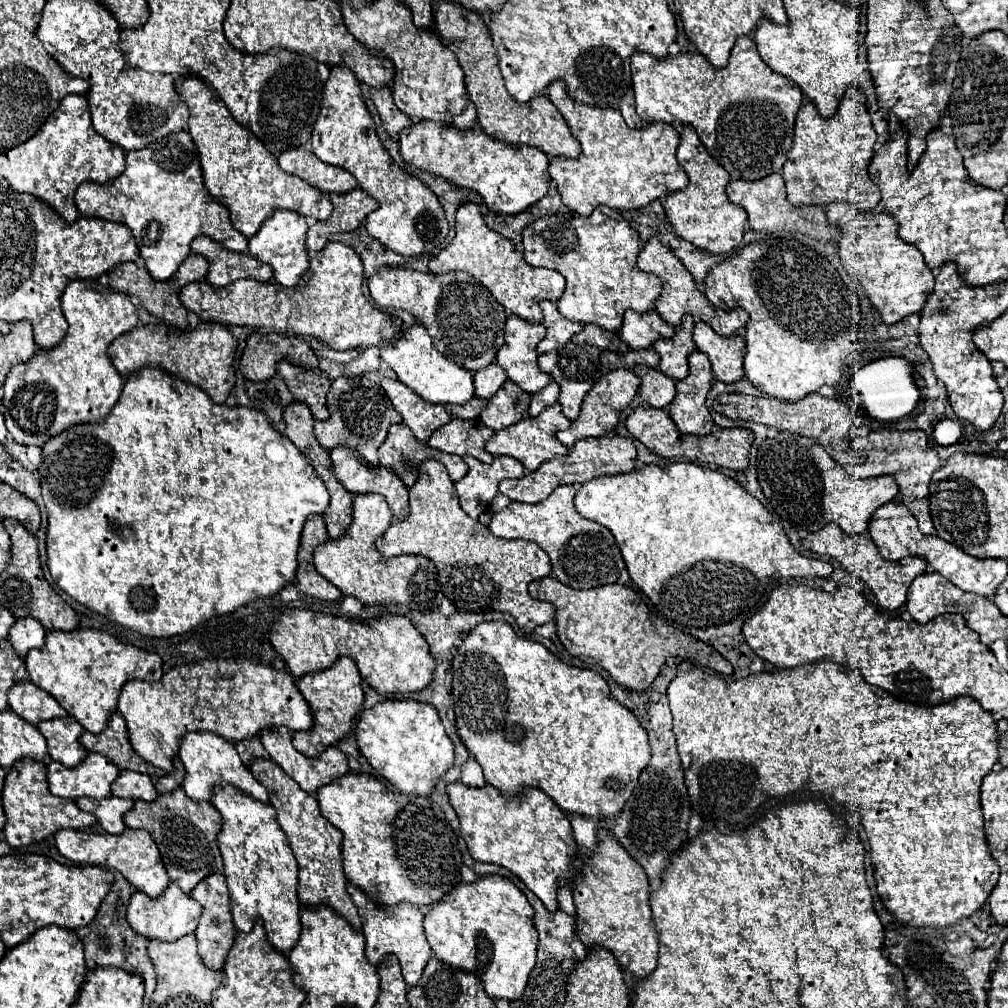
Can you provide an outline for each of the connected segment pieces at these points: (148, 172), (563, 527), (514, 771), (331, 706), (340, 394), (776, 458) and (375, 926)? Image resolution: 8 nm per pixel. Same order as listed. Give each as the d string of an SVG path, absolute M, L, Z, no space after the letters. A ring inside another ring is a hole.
M186 130L172 134L164 140L158 140L144 150L128 152L126 170L118 178L106 184L86 182L76 190L76 206L78 206L78 212L86 218L104 218L104 220L116 220L120 224L126 224L132 230L136 244L140 248L144 266L150 272L150 276L154 276L154 280L168 280L178 270L182 260L186 260L186 256L190 254L190 242L196 236L202 236L202 234L210 236L220 246L232 252L246 252L248 248L248 240L238 230L234 230L228 210L206 192L202 184L198 152Z
M564 484L538 504L510 502L508 508L492 516L492 522L488 524L488 528L498 538L510 538L510 540L522 538L522 540L536 542L550 556L554 576L570 588L588 590L604 584L614 584L618 582L620 572L626 568L620 556L618 544L608 528L604 528L598 522L586 520L576 512L572 502L574 494L576 494L576 488L570 484Z
M504 620L476 626L458 644L452 674L456 728L468 752L482 766L488 784L498 788L506 798L518 798L524 790L538 788L566 814L608 820L622 812L638 784L638 776L650 762L650 744L646 730L638 724L634 714L610 694L600 674L566 666L542 644L518 636Z
M338 658L328 670L316 672L310 676L304 676L296 680L298 690L310 704L312 716L314 716L314 728L310 732L294 732L294 748L302 752L304 756L312 758L322 754L328 746L338 744L346 736L352 734L354 722L358 718L358 712L364 704L364 688L362 688L362 678L360 672L354 664L352 658Z
M340 376L332 382L326 406L328 406L330 418L326 422L314 424L314 436L318 444L324 450L348 446L356 450L370 466L378 466L378 454L376 454L378 446L386 440L388 428L392 424L402 422L400 414L392 408L388 396L384 394L384 388L362 376L354 376L354 378Z
M778 432L774 438L766 438L760 444L756 470L758 470L758 482L764 490L764 496L768 498L770 506L774 508L774 512L788 524L804 528L806 532L816 532L816 530L824 528L826 522L836 522L850 536L864 534L876 508L888 504L898 494L898 486L894 484L894 480L890 476L866 478L866 480L854 478L854 476L846 474L846 470L838 462L834 462L816 440L798 436L792 432Z
M348 884L348 894L350 894L352 902L356 904L360 920L362 920L362 934L366 938L366 958L368 958L368 962L372 966L378 966L386 958L386 954L394 954L400 962L406 984L410 988L414 988L418 984L418 980L422 978L422 972L424 972L428 960L432 958L432 950L426 942L424 924L422 924L424 912L416 906L410 906L410 904L398 904L394 908L378 908L354 884Z

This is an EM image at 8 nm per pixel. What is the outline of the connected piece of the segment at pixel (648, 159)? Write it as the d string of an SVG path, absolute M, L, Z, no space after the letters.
M552 82L548 88L550 102L564 116L570 132L578 138L582 154L576 160L552 158L550 176L558 186L562 202L580 216L604 204L614 210L640 210L660 196L682 190L688 176L676 160L680 134L670 124L650 124L642 130L630 130L622 114L614 108L594 108L572 102L564 82Z

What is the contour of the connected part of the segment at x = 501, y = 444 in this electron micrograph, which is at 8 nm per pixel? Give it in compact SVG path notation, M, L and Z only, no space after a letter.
M554 404L554 406L548 406L546 410L542 410L542 414L536 416L536 418L520 420L520 422L508 426L506 430L496 432L496 434L486 442L486 450L488 450L492 456L500 456L500 454L512 456L512 458L520 460L526 470L532 472L532 470L538 470L544 462L568 454L568 448L566 448L564 444L560 444L560 440L556 438L556 432L570 428L570 424L572 424L572 422L562 414L560 404Z

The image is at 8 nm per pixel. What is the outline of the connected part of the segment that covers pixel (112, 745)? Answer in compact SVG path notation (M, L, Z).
M118 712L110 716L108 726L102 734L84 732L80 736L80 744L88 752L98 752L98 754L106 756L120 770L134 770L134 772L142 772L142 774L148 774L148 776L164 776L166 774L164 770L152 766L150 762L146 762L144 758L140 758L134 752L130 738L128 738L126 722Z

